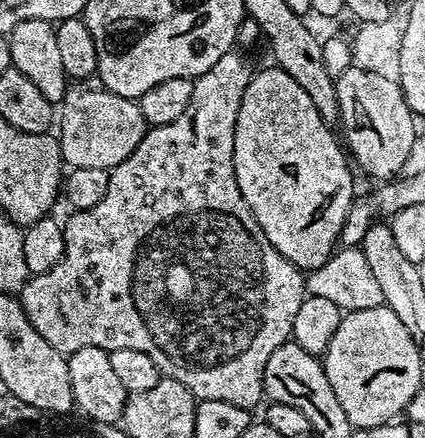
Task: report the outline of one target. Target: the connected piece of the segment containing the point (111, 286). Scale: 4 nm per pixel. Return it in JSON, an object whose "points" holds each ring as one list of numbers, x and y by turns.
{"points":[[231,50,224,54,212,66,212,70,204,70,194,80,192,102,180,118,172,118,167,124,155,124,142,135,142,141,120,162,110,169,108,190,96,206,79,212,71,211,70,217,62,224,64,252,60,262,52,266,39,276,30,276,20,291,22,309,32,324,56,351,69,354,96,346,105,352,112,350,140,350,148,354,152,362,161,370,167,380,180,382,194,396,195,401,215,400,216,402,232,402,232,406,253,409,254,404,261,405,264,400,262,379,264,366,268,366,268,358,272,358,272,350,281,344,287,343,292,337,292,322,296,322,296,313,299,312,302,301,306,299,306,281,303,269,288,262,286,258,264,238,252,210,248,210,248,202,244,202,244,194,240,194,240,186,236,182,234,169,234,139,236,138,236,118,240,114,240,102,244,102,244,90,248,86,252,75,252,68,246,65,244,57,238,50]]}

